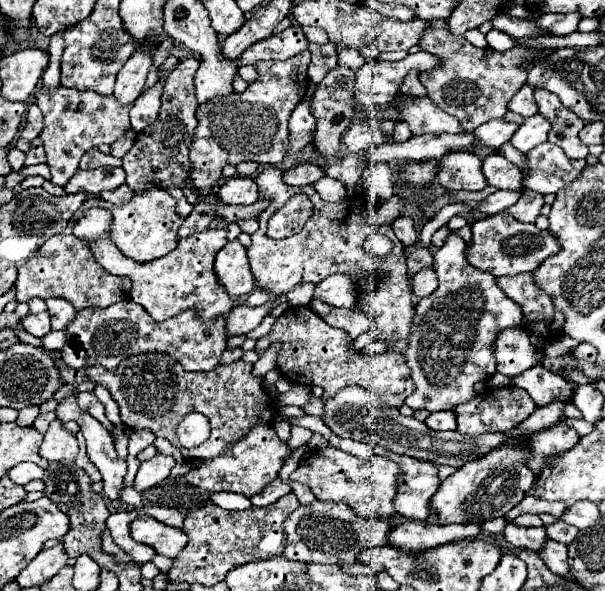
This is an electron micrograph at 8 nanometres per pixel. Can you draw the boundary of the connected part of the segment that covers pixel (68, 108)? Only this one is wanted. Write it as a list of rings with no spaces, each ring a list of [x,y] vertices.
[[[58,86],[52,90],[40,88],[36,94],[36,104],[44,114],[44,130],[40,132],[40,140],[46,150],[52,182],[58,186],[64,186],[74,176],[78,162],[88,148],[104,142],[116,142],[130,128],[130,108],[120,106],[114,96],[98,96],[96,92],[80,92]]]

